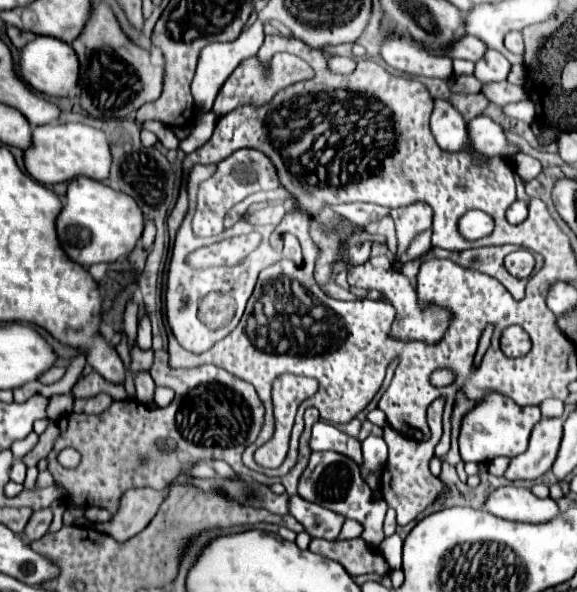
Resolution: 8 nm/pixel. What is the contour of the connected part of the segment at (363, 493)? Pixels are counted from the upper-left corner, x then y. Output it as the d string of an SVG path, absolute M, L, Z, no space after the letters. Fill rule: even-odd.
M312 452L308 468L302 474L302 482L298 482L298 494L308 502L320 504L346 518L358 520L364 526L362 538L368 544L378 546L384 540L382 524L384 524L388 504L384 498L374 498L370 486L360 476L360 468L346 456L340 456L338 452Z

